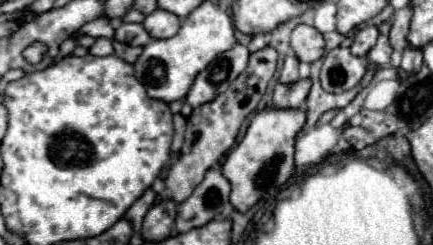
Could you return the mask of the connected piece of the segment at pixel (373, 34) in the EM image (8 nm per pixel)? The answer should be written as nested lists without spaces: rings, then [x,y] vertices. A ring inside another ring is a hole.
[[[364,26],[362,30],[358,30],[356,32],[356,36],[354,36],[354,42],[352,42],[352,46],[350,46],[350,52],[354,54],[354,56],[366,56],[368,54],[368,50],[376,44],[376,40],[378,40],[378,28],[376,26]]]

